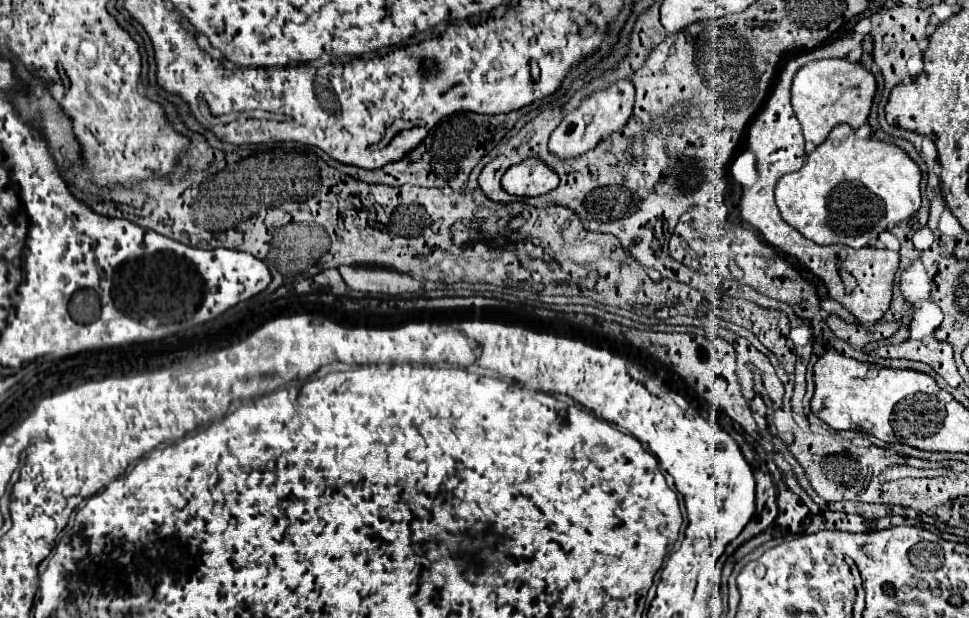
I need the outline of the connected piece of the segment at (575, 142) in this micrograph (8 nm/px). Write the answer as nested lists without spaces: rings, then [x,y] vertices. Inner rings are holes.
[[[617,79],[605,89],[593,91],[585,99],[581,99],[581,105],[565,115],[561,125],[551,133],[549,149],[559,157],[577,157],[589,149],[593,149],[603,137],[611,135],[613,131],[619,131],[633,111],[633,99],[635,99],[635,87],[631,79]]]

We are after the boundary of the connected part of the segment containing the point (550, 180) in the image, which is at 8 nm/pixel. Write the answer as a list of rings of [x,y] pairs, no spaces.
[[[529,157],[509,167],[501,179],[501,185],[507,193],[519,197],[535,197],[555,189],[559,185],[559,175],[553,169],[547,169],[547,165],[543,165],[543,161],[537,157]]]

